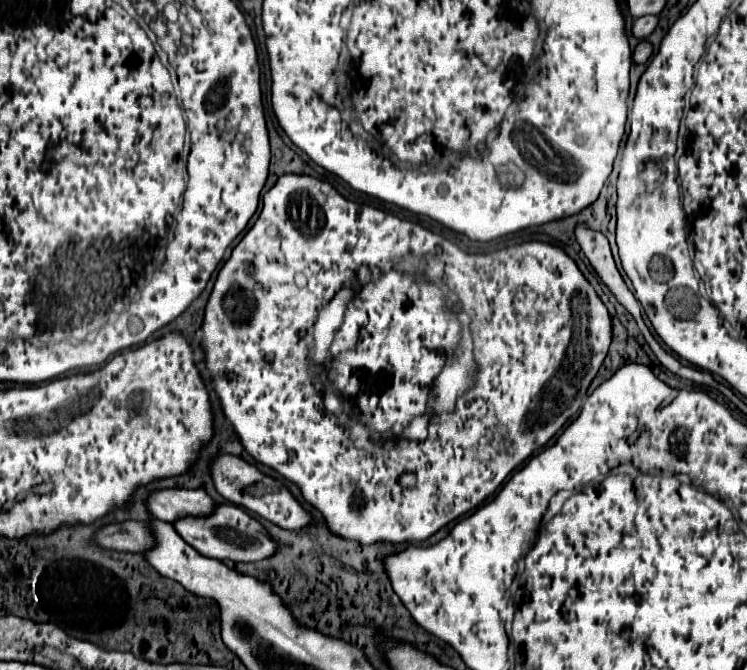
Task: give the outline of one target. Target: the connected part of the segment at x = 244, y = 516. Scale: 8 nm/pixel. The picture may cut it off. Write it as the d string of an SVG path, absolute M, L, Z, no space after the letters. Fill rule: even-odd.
M220 504L216 506L216 512L208 518L184 518L174 524L176 532L202 556L216 558L216 560L232 560L232 562L260 562L264 558L270 558L276 554L276 542L268 534L268 530L252 518L246 510L232 506L232 504Z

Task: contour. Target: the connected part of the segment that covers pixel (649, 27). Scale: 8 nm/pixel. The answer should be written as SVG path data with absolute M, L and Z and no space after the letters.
M642 16L642 18L638 18L638 20L634 22L632 34L634 34L636 38L648 38L648 36L654 32L656 26L658 26L658 16Z

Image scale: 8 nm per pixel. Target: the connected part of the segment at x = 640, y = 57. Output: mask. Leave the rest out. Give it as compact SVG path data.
M642 40L642 42L636 46L636 50L634 50L634 62L636 62L636 64L644 64L644 62L652 56L652 50L654 50L654 46L652 46L648 40Z

